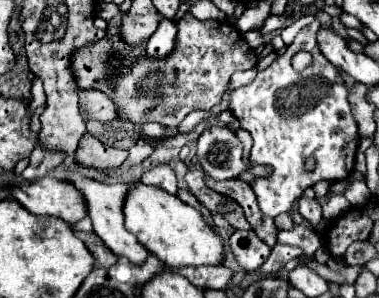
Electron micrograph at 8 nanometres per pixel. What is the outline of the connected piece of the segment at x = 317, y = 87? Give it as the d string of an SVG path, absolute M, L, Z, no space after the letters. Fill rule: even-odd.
M318 20L304 26L284 56L276 58L266 70L258 72L248 86L234 90L230 98L232 114L254 138L250 154L252 164L270 164L274 168L270 178L252 182L252 190L260 200L260 210L272 218L288 212L294 200L298 200L308 186L314 186L318 180L346 180L354 168L354 154L360 140L358 126L350 114L346 98L348 88L344 80L322 56L316 44L318 28ZM298 50L312 54L312 64L302 72L292 68L292 56ZM306 156L316 158L314 172L306 172L302 168Z

